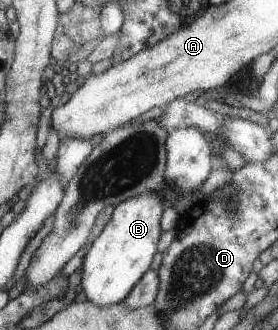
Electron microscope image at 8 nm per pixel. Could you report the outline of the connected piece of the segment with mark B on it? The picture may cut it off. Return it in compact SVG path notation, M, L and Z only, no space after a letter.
M154 192L136 195L115 207L111 220L83 259L81 291L92 305L108 307L124 302L149 272L162 237L164 209L164 199Z

